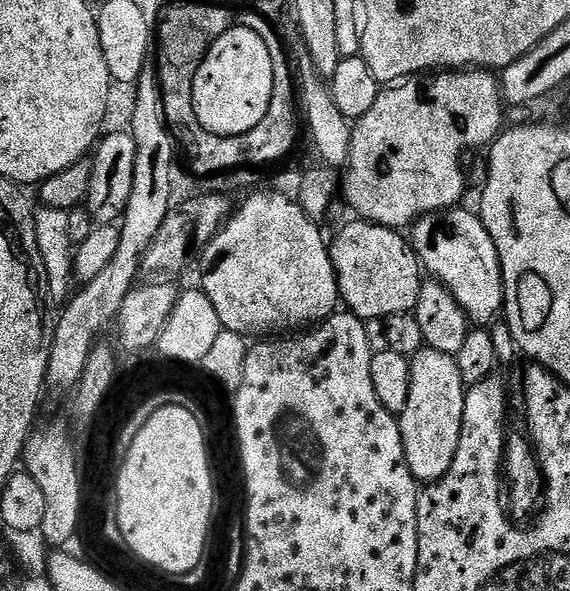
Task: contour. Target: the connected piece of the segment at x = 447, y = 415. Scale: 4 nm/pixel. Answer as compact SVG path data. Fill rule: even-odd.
M425 346L410 360L410 398L406 410L398 417L406 466L419 477L435 475L434 468L447 469L458 454L458 438L462 434L462 410L466 385L456 365L456 357Z

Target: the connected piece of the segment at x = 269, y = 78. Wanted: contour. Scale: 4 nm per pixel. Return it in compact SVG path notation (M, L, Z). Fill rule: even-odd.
M229 26L210 46L194 78L194 114L206 130L219 136L244 136L262 118L274 90L274 62L266 43L252 29Z

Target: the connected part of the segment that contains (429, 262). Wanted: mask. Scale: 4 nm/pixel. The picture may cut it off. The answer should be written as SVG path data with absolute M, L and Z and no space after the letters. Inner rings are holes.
M464 206L449 208L447 212L424 216L417 220L411 232L410 243L416 249L416 257L420 260L423 271L433 272L436 275L433 277L452 291L473 325L489 325L504 307L504 273L500 270L498 250L479 215L475 211L467 212Z

